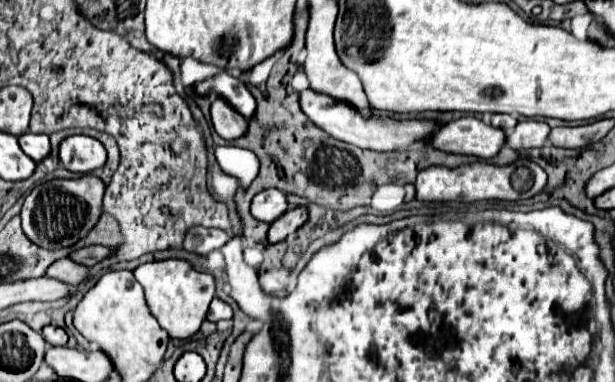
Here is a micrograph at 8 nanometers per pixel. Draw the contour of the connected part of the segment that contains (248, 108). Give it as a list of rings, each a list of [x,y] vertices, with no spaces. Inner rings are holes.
[[[219,71],[213,79],[195,83],[195,91],[199,95],[207,95],[215,91],[217,95],[225,97],[225,101],[231,107],[235,107],[235,111],[239,111],[245,119],[251,119],[251,115],[255,115],[255,107],[257,107],[255,97],[249,93],[245,83],[241,83],[231,71]]]

